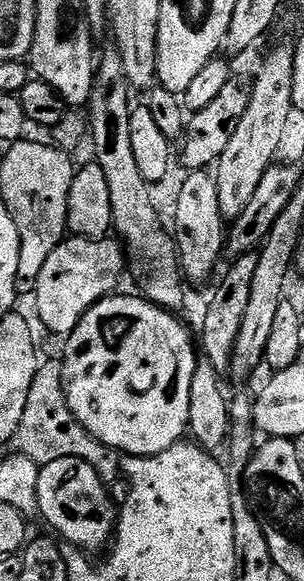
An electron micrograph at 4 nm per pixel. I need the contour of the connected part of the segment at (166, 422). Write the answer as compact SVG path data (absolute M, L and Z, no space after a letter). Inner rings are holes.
M111 294L97 300L84 318L65 337L66 349L60 353L63 388L72 414L102 444L126 456L159 456L187 435L188 394L192 391L192 374L200 359L196 340L177 320L173 311L159 308L141 295Z

